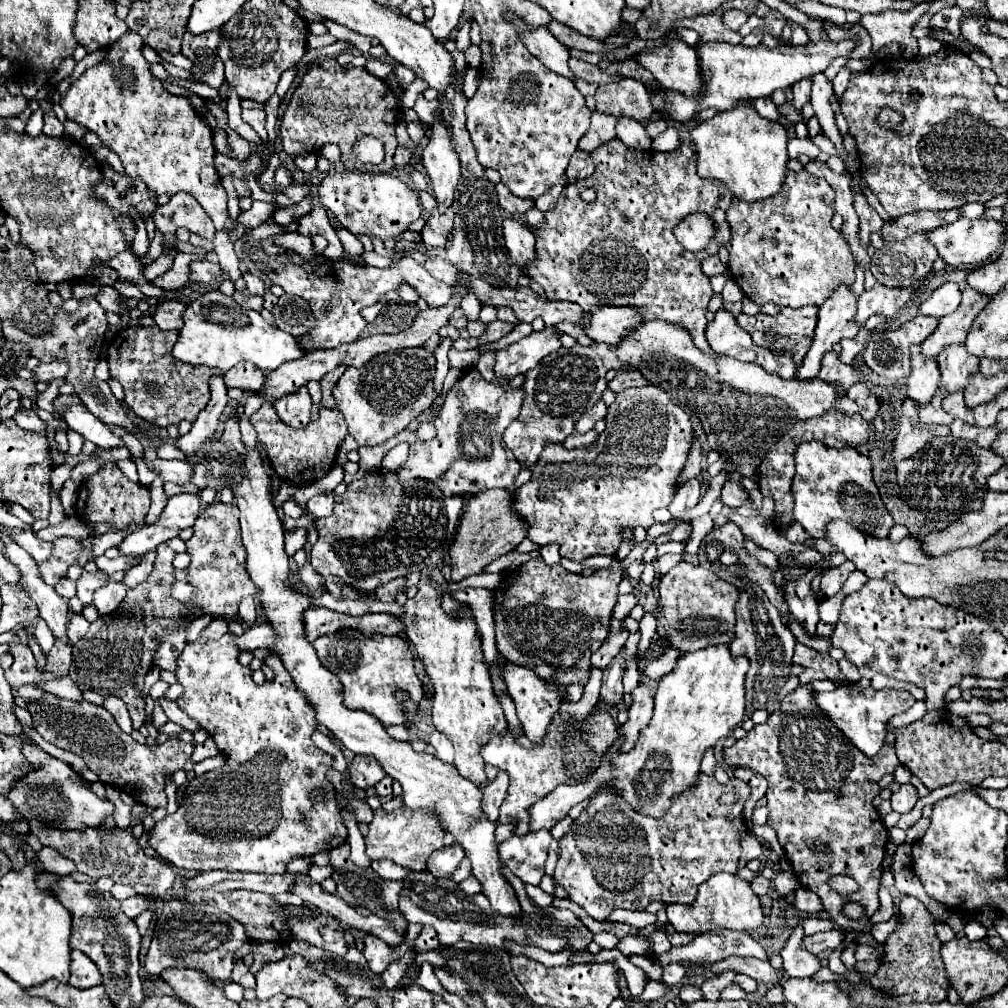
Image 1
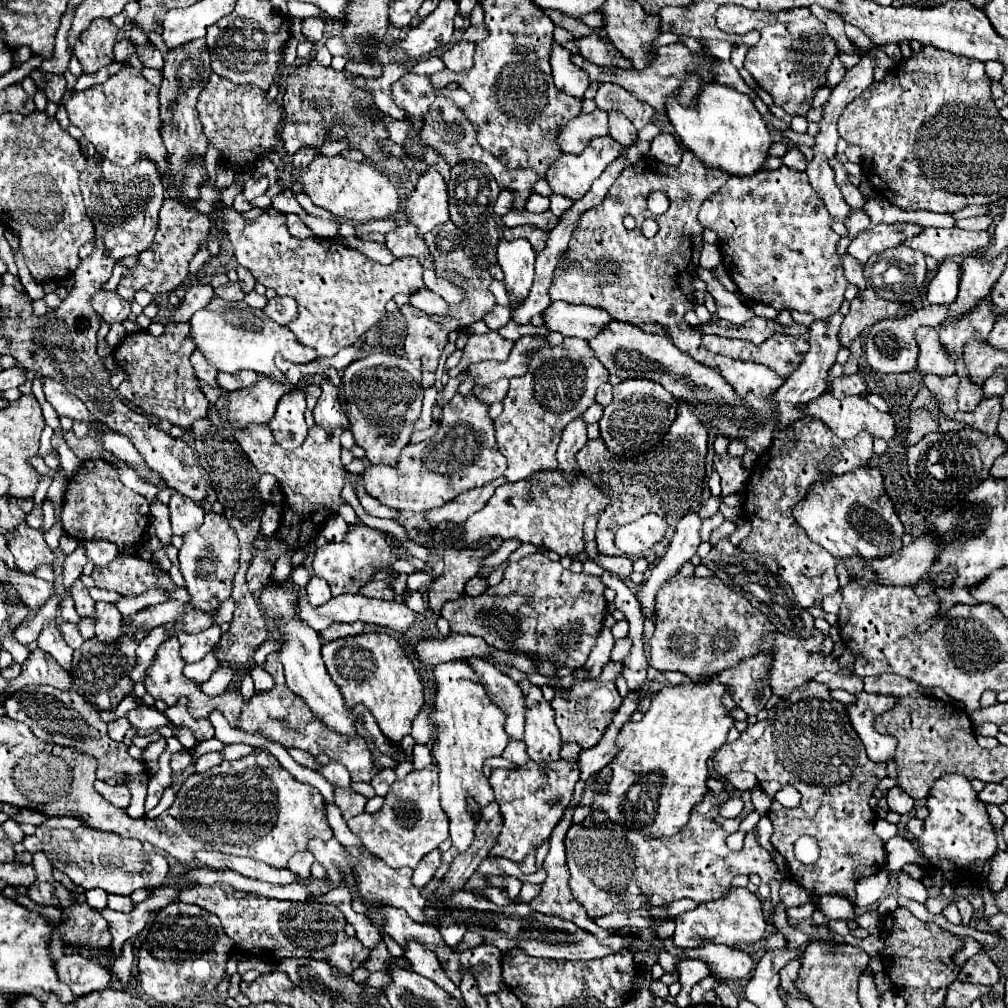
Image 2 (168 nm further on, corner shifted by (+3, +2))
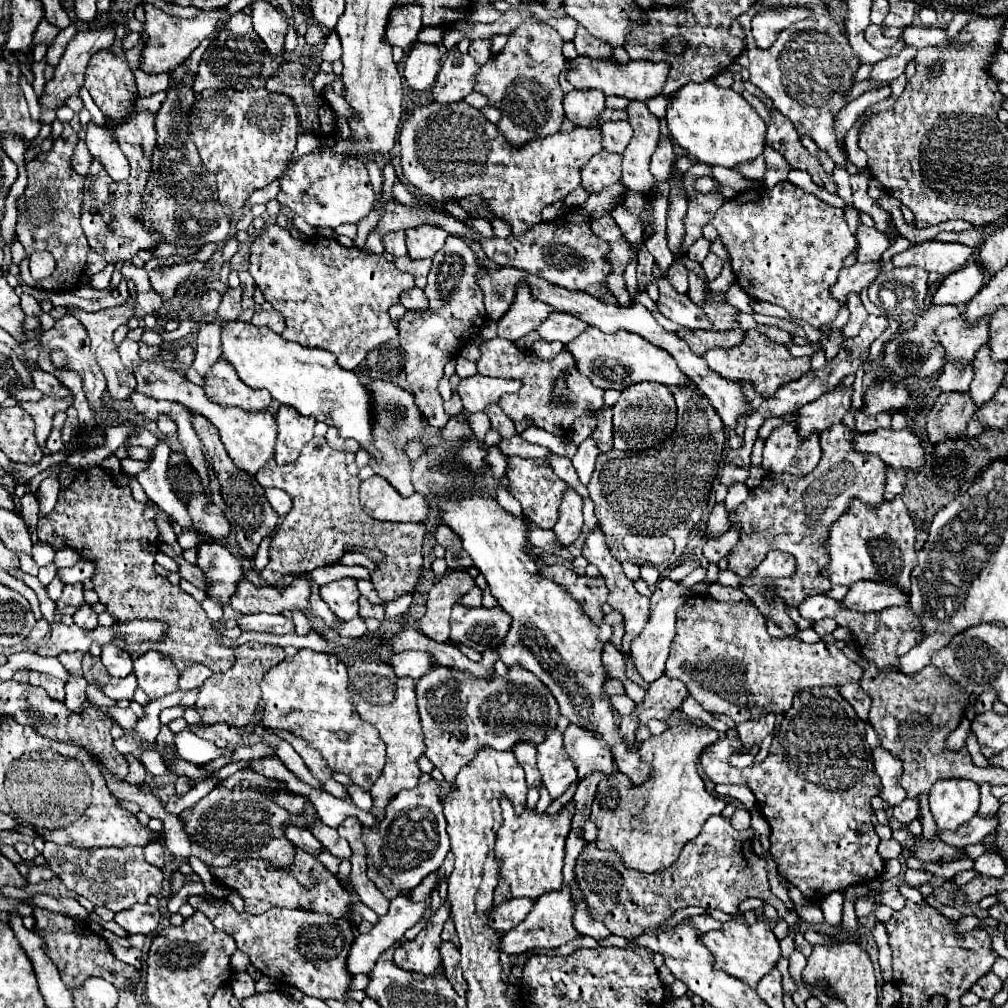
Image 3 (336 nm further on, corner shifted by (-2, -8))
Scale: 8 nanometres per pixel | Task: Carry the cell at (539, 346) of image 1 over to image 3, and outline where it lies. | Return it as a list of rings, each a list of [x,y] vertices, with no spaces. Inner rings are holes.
[[[484,375],[462,379],[458,385],[462,405],[470,413],[484,411],[490,403],[496,403],[504,393],[514,393],[518,389],[520,389],[518,379],[500,379],[500,377],[484,377]]]

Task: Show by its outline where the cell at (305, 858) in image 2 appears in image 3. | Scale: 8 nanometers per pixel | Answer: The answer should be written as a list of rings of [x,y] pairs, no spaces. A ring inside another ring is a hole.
[[[302,849],[296,851],[296,859],[290,869],[270,869],[266,861],[248,859],[238,861],[232,867],[210,867],[210,873],[214,875],[216,881],[238,891],[246,901],[246,911],[254,915],[260,915],[272,907],[288,907],[288,909],[308,907],[320,913],[332,913],[332,917],[352,919],[348,911],[352,903],[350,893],[340,885],[336,875],[328,873],[316,857],[308,855]]]

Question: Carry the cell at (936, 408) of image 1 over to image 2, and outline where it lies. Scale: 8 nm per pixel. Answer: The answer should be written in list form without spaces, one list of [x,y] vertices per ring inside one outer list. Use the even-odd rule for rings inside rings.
[[[925,375],[923,377],[925,385],[937,395],[937,405],[941,411],[945,411],[945,417],[953,417],[957,411],[957,387],[959,387],[959,377],[937,377],[937,375]]]

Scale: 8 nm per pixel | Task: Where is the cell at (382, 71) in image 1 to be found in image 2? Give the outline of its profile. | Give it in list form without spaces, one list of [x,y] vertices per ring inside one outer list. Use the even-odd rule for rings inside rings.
[[[337,35],[329,37],[325,45],[327,45],[327,49],[329,49],[329,53],[331,53],[331,55],[343,55],[347,61],[351,61],[351,59],[345,55],[345,45],[343,45],[343,39],[337,39]]]

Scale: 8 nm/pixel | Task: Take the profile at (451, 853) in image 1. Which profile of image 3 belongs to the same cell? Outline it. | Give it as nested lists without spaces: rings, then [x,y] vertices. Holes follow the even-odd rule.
[[[430,873],[428,877],[424,877],[424,881],[412,891],[412,901],[424,901],[436,883],[438,883],[438,873]]]

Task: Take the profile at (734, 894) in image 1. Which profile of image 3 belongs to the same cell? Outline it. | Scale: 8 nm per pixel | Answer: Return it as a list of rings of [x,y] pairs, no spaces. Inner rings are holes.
[[[728,921],[722,925],[722,929],[704,933],[702,943],[714,957],[714,969],[722,969],[732,977],[748,983],[750,987],[756,987],[756,983],[774,967],[780,957],[778,939],[766,921],[756,921],[754,925],[748,925],[744,921]]]

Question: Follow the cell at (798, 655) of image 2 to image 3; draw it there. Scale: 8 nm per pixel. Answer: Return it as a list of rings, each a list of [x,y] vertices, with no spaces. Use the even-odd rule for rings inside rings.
[[[698,596],[697,602],[684,603],[676,614],[676,637],[670,645],[670,655],[666,661],[666,677],[680,679],[690,689],[690,695],[706,709],[714,713],[724,713],[736,723],[758,717],[768,711],[788,711],[792,707],[794,695],[808,687],[828,687],[828,685],[848,685],[862,679],[862,667],[850,661],[836,645],[830,643],[804,643],[792,637],[772,637],[766,629],[766,619],[748,601],[716,603],[708,596]]]

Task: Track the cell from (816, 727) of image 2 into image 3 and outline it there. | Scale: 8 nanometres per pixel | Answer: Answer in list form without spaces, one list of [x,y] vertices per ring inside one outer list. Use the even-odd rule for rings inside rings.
[[[814,687],[800,691],[794,705],[784,713],[784,727],[774,737],[762,763],[744,769],[732,767],[728,759],[732,754],[739,754],[741,749],[739,738],[718,739],[706,749],[706,753],[702,753],[700,763],[714,783],[744,784],[754,791],[758,805],[762,807],[762,815],[772,829],[770,853],[780,871],[808,901],[820,901],[820,897],[826,897],[828,893],[846,891],[850,885],[866,883],[870,879],[874,881],[884,873],[882,857],[878,855],[880,837],[870,821],[874,813],[870,799],[880,795],[882,785],[878,781],[878,773],[874,771],[870,745],[866,743],[864,721],[856,715],[850,703],[838,695],[838,687]]]

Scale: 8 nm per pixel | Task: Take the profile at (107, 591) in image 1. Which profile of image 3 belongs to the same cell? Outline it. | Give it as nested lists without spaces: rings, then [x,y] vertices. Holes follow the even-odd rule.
[[[104,645],[100,659],[112,677],[126,677],[132,673],[132,657],[118,645]]]

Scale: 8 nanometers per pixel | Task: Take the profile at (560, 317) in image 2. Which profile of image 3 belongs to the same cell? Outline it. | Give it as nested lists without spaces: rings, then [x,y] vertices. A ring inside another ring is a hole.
[[[550,313],[550,317],[546,317],[546,321],[542,321],[536,331],[546,341],[560,341],[568,345],[570,341],[574,341],[574,337],[578,337],[578,333],[584,333],[586,329],[586,321],[578,317],[572,317],[568,313]]]

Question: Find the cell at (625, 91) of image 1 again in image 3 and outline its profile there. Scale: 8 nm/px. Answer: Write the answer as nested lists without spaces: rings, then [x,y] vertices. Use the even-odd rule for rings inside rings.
[[[630,101],[624,111],[628,113],[628,123],[634,129],[634,141],[622,153],[622,183],[632,191],[650,193],[654,179],[648,165],[658,145],[660,119],[640,101]]]

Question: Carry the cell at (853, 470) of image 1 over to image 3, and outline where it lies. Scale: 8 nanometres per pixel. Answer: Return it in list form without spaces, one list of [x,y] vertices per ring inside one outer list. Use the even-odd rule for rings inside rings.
[[[854,499],[850,509],[828,529],[828,539],[822,543],[830,561],[822,573],[832,585],[852,585],[860,579],[882,581],[900,585],[906,593],[910,591],[910,571],[916,565],[916,527],[906,511],[902,499],[884,501],[882,505],[864,505]]]

